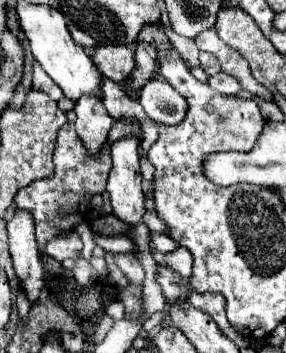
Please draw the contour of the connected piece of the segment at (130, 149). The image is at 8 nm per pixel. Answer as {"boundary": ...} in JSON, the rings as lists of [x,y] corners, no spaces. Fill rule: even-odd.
{"boundary":[[[124,137],[112,145],[112,163],[114,167],[110,169],[108,185],[106,191],[110,195],[110,205],[112,205],[112,215],[118,217],[120,221],[128,225],[138,225],[144,223],[144,193],[142,193],[142,177],[140,177],[140,159],[138,159],[138,139],[134,137]]]}

